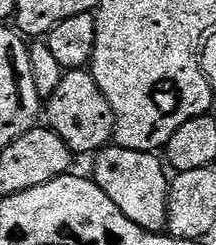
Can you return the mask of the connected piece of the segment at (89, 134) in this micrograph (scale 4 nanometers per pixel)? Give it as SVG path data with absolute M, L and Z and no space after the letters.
M70 69L66 72L59 87L55 87L53 94L47 98L43 113L49 116L48 128L54 129L59 139L63 139L63 143L67 143L74 154L96 154L114 140L111 103L107 103L92 72L85 69Z

